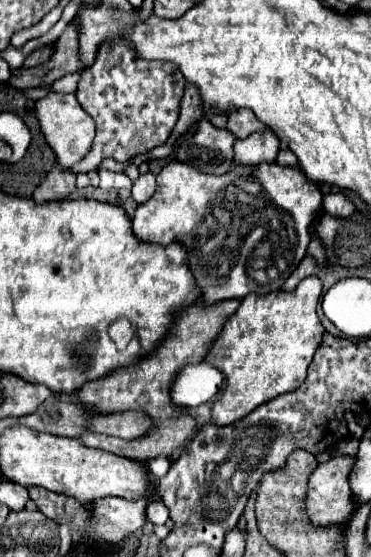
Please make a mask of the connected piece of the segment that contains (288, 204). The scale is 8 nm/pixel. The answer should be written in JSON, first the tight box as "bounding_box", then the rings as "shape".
{"bounding_box":[132,161,322,303],"shape":[[[170,161],[158,175],[158,187],[150,201],[136,209],[132,219],[134,235],[144,243],[180,243],[188,253],[188,267],[202,291],[202,303],[218,299],[244,299],[248,293],[272,293],[282,287],[286,277],[298,267],[310,245],[310,225],[322,209],[322,193],[296,167],[262,163],[258,167],[234,165],[226,175],[206,175],[198,169]]]}

